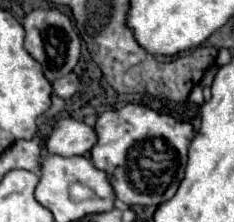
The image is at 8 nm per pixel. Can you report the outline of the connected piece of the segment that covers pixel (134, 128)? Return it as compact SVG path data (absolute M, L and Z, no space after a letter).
M126 104L120 110L104 112L94 130L98 140L90 150L92 164L106 172L120 202L128 206L160 206L174 196L184 178L188 144L194 136L190 122L176 122L170 114L142 104Z

